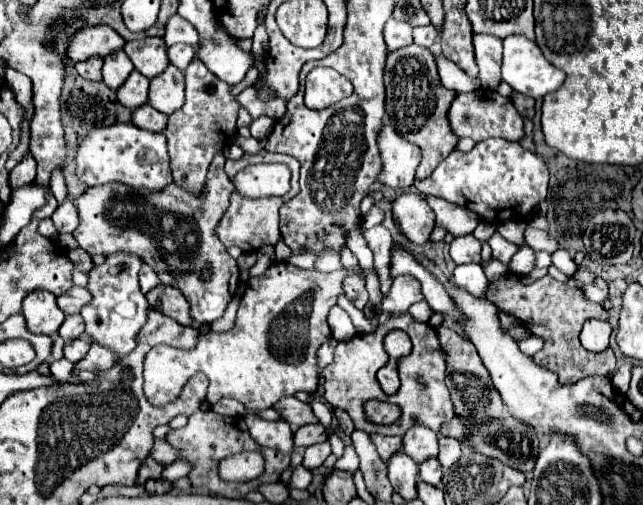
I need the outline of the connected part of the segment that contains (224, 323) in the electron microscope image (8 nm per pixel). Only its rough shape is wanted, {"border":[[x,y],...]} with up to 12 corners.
{"border":[[234,296],[222,318],[212,324],[212,330],[224,332],[234,326],[240,296]]}

